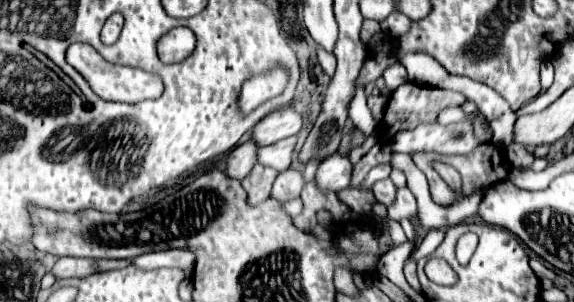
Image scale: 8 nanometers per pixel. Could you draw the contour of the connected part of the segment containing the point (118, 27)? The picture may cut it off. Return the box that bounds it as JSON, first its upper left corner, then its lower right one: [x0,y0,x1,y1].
[102,17,124,43]

